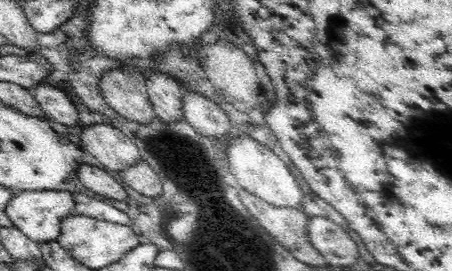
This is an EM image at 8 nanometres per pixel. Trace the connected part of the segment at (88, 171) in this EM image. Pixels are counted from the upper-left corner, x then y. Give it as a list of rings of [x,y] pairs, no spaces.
[[[81,163],[81,165],[77,167],[77,175],[79,181],[87,187],[87,189],[99,195],[103,195],[103,197],[117,199],[117,201],[123,201],[123,199],[127,197],[125,190],[121,188],[120,184],[117,184],[117,180],[103,167],[97,167],[89,163]]]

